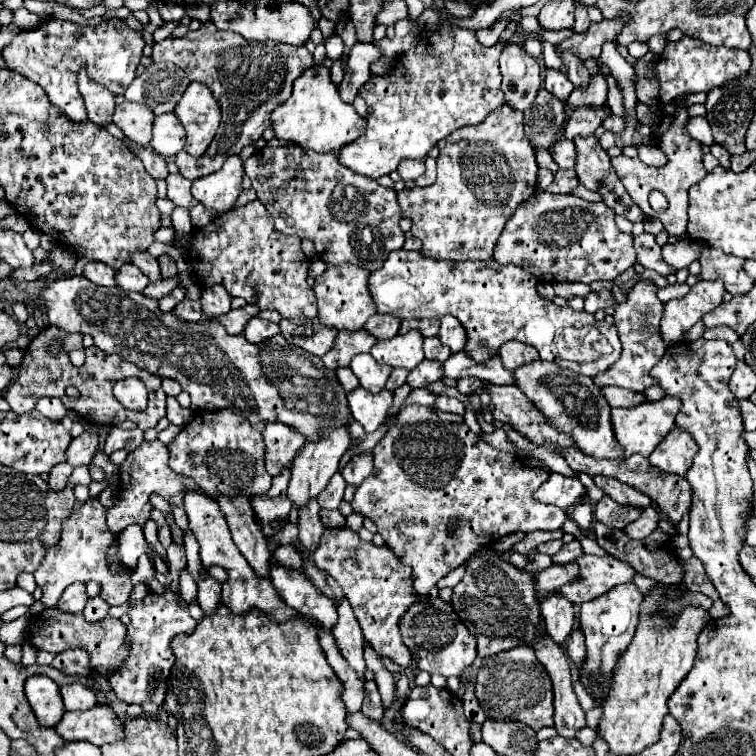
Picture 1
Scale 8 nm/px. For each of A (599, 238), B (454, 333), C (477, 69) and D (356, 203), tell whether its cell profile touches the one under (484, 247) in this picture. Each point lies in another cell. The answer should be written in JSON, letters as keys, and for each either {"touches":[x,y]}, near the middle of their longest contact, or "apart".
{"A":{"touches":[509,219]},"B":"apart","C":{"touches":[476,124]},"D":{"touches":[398,204]}}

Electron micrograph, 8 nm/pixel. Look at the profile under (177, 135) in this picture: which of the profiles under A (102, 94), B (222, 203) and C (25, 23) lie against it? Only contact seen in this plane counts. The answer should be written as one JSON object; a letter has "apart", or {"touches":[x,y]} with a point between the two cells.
{"A":"apart","B":"apart","C":"apart"}

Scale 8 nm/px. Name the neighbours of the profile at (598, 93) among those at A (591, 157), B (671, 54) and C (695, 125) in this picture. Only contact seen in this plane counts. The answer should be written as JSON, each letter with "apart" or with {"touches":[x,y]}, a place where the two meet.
{"A":"apart","B":"apart","C":"apart"}

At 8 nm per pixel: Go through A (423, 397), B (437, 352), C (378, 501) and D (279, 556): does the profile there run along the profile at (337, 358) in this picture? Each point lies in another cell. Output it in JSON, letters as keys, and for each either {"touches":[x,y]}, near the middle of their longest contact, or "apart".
{"A":"apart","B":"apart","C":"apart","D":"apart"}

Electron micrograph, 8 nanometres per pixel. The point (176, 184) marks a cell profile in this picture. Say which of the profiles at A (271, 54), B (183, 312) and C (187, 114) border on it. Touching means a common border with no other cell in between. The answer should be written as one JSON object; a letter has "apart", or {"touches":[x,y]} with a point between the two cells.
{"A":{"touches":[184,176]},"B":"apart","C":"apart"}

